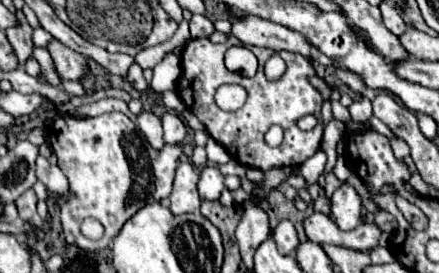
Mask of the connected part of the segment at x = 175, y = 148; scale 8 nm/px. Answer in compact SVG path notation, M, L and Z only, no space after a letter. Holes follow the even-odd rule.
M112 111L112 113L102 113L98 117L72 117L64 115L58 117L48 131L48 141L52 151L58 157L58 167L66 173L70 181L70 189L74 191L74 199L58 199L60 205L60 217L62 217L62 227L66 241L70 245L80 247L82 251L96 251L104 249L108 241L122 229L122 225L138 213L144 205L162 201L170 195L172 191L172 181L174 181L174 171L178 167L178 159L182 155L182 145L164 145L162 151L154 149L146 137L142 137L142 131L138 125L124 113ZM86 217L96 217L104 225L104 237L100 241L90 241L80 233L80 223Z

